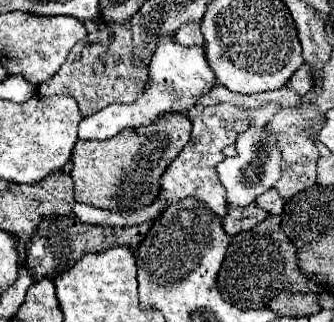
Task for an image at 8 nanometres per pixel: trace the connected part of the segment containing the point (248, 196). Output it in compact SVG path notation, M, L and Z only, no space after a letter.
M249 124L249 128L237 136L235 148L237 148L237 156L219 162L217 174L219 174L219 182L227 190L227 202L243 208L251 204L259 194L269 190L281 176L281 150L277 142L277 132L273 128L269 126L257 128L255 124Z

